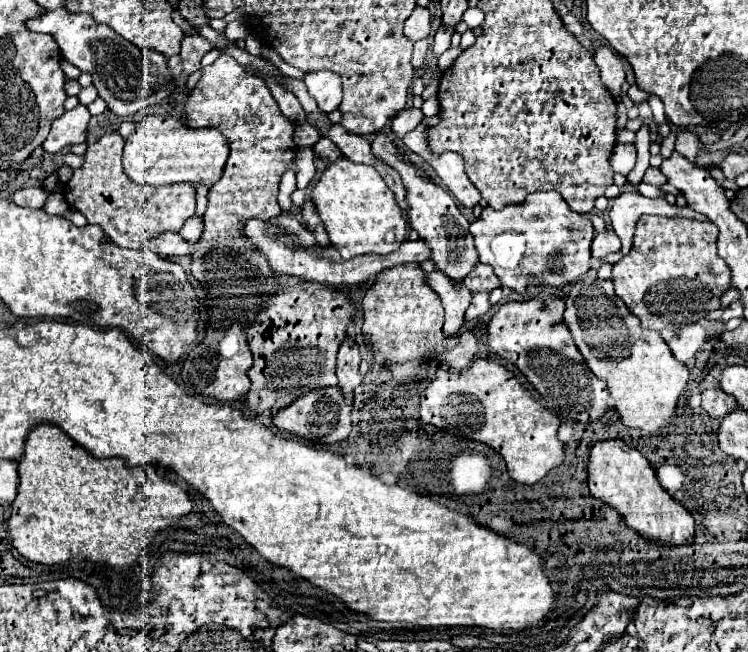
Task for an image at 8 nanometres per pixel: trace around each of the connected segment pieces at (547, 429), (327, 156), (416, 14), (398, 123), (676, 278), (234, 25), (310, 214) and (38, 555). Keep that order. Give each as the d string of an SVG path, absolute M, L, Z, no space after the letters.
M475 359L469 367L461 371L437 371L437 377L421 393L421 419L447 433L467 437L493 447L507 463L509 477L521 485L539 483L551 469L565 461L563 443L557 439L557 429L561 421L517 381L517 377L503 365L491 359Z
M321 137L319 143L313 147L313 151L315 151L315 155L319 155L325 163L333 163L333 161L337 161L337 159L343 157L343 153L337 149L337 145L331 143L327 137Z
M415 7L413 13L409 15L409 19L405 21L405 37L409 41L419 41L419 39L425 39L431 31L431 17L429 17L429 11L425 7Z
M415 107L403 109L401 113L397 113L397 115L393 117L393 121L391 121L391 131L401 139L405 133L413 131L413 129L421 123L421 119L423 119L423 111L421 111L421 109L415 109Z
M643 215L637 221L633 249L625 255L617 265L613 265L613 283L615 293L629 311L639 317L645 329L665 329L665 327L679 327L687 323L697 323L719 309L721 295L731 287L731 273L725 261L717 255L717 227L705 221L691 221L691 219L647 219Z
M234 21L227 24L224 34L235 37L237 41L238 39L244 39L247 36L247 29L243 24Z
M307 199L307 201L303 203L301 215L303 215L303 219L305 219L305 223L307 223L307 229L309 229L309 231L315 231L315 229L321 225L319 213L317 213L317 209L315 209L315 205L313 205L313 201L311 201L311 199Z
M39 425L29 433L23 459L19 461L19 493L9 517L9 535L13 547L31 563L57 565L81 555L121 573L145 555L157 531L171 527L189 515L191 509L189 495L179 485L161 479L153 465L127 469L119 457L95 459L55 425Z

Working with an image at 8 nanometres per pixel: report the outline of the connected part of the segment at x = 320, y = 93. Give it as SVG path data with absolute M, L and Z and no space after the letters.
M313 71L305 75L305 85L321 111L331 113L341 103L341 77L333 71Z

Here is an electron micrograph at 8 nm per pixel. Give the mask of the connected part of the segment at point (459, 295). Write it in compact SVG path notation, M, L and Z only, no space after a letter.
M431 271L425 275L425 283L441 297L441 303L445 307L445 325L443 333L447 337L453 337L459 333L459 329L465 323L465 311L471 303L471 293L465 289L465 285L453 285L445 273Z

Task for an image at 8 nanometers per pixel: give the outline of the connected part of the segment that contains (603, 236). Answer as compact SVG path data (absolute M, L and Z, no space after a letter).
M605 231L605 233L597 233L593 239L593 247L591 253L595 259L603 259L609 253L615 253L621 249L621 241L613 231Z

